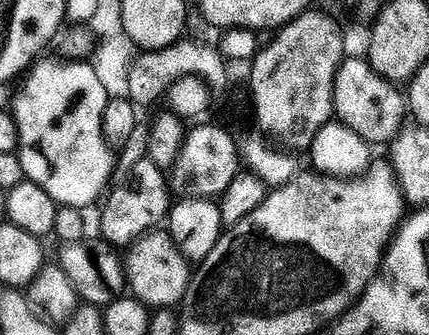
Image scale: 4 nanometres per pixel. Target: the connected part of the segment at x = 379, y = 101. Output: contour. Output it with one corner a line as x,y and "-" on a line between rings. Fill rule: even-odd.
345,57
332,81
332,109
335,121
352,129
369,144
385,142
393,137
406,116
406,98
388,79
376,74
363,57

